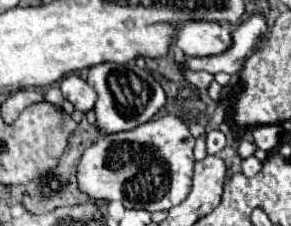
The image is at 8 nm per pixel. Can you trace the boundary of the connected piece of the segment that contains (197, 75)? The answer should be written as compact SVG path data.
M178 60L176 66L178 66L178 70L182 72L184 80L190 82L192 86L196 86L196 88L208 88L208 84L214 80L214 76L208 74L208 72L202 72L202 70L186 70L184 60Z

